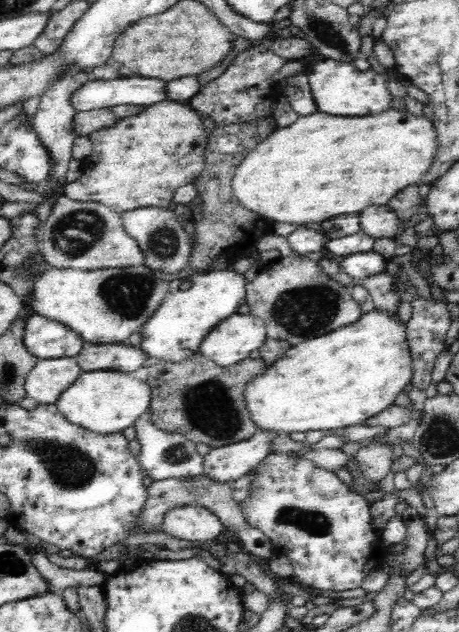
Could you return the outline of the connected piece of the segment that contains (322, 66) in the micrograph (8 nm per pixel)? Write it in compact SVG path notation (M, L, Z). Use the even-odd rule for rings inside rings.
M323 59L318 61L308 73L311 95L319 112L342 117L362 117L362 115L382 113L392 107L392 93L386 86L387 77L373 70L360 71L344 60Z

